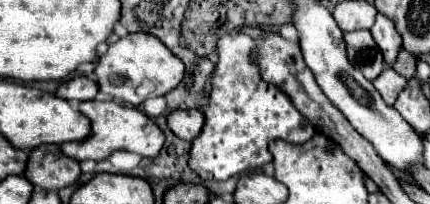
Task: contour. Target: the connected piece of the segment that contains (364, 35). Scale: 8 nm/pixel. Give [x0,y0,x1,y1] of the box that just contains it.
[343,31,383,81]

